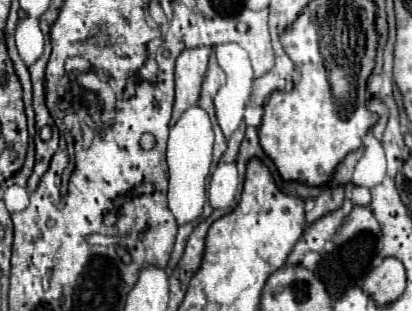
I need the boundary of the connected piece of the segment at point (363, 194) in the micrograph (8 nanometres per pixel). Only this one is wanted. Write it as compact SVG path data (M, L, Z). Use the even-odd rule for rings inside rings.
M354 187L352 189L352 199L350 199L354 205L370 205L370 191L366 187Z

